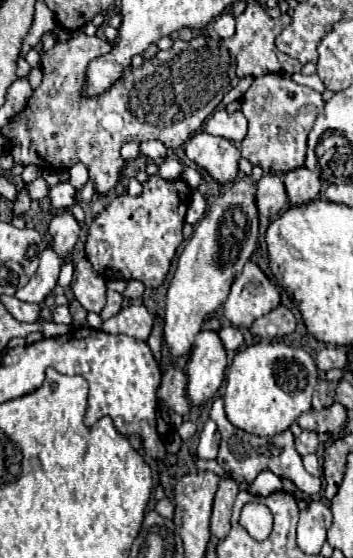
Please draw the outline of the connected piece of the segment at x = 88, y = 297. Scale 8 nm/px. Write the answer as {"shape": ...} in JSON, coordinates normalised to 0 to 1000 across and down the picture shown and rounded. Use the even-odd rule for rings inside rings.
{"shape":[[[235,461],[212,471],[212,504],[207,504],[212,536],[263,561],[286,561],[297,547],[297,500],[258,478],[252,464]]]}

